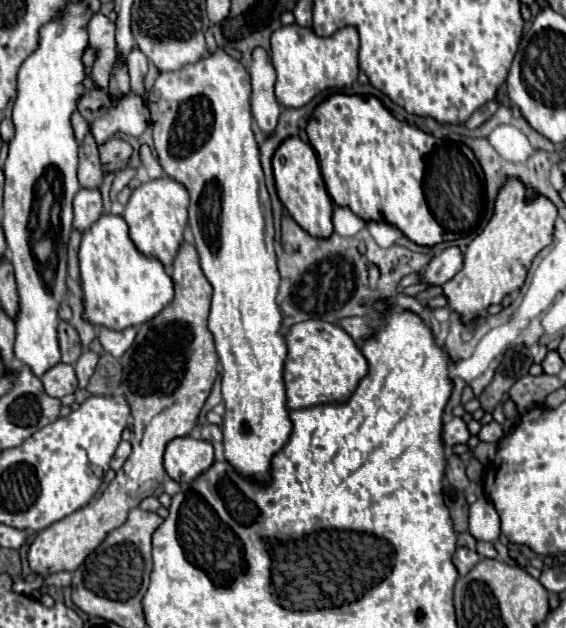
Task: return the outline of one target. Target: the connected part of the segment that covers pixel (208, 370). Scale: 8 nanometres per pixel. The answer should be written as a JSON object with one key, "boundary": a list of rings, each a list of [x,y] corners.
{"boundary":[[[180,244],[174,258],[172,280],[174,300],[156,318],[138,326],[138,336],[132,350],[122,356],[124,380],[120,388],[134,418],[132,454],[96,502],[90,502],[88,506],[38,532],[28,552],[30,568],[36,574],[48,576],[62,570],[74,572],[86,556],[100,546],[110,530],[120,528],[128,520],[132,508],[160,488],[166,476],[164,450],[168,442],[188,436],[198,422],[200,410],[210,396],[214,380],[218,378],[218,356],[212,334],[206,326],[212,286],[200,268],[200,258],[194,244]]]}

